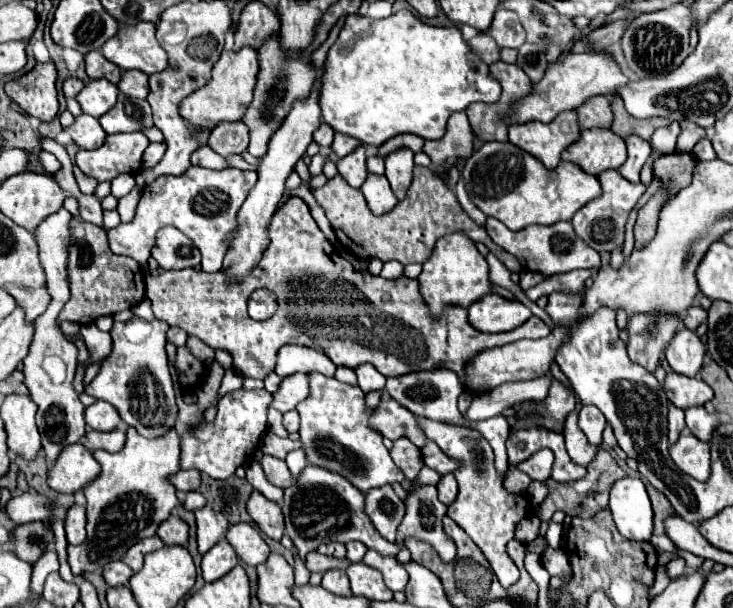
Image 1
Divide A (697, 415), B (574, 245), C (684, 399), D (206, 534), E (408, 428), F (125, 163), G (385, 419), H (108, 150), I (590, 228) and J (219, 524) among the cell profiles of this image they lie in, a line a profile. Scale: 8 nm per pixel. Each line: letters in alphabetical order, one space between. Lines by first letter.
A
B
C
D J
E G
F H
I

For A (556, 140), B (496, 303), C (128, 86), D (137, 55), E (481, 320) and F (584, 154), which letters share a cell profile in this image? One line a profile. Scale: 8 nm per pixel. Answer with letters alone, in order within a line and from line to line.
A
B E
C
D
F

